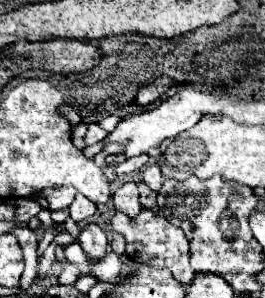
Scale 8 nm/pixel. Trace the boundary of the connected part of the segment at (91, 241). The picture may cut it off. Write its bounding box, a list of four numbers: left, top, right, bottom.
[77,223,109,261]

